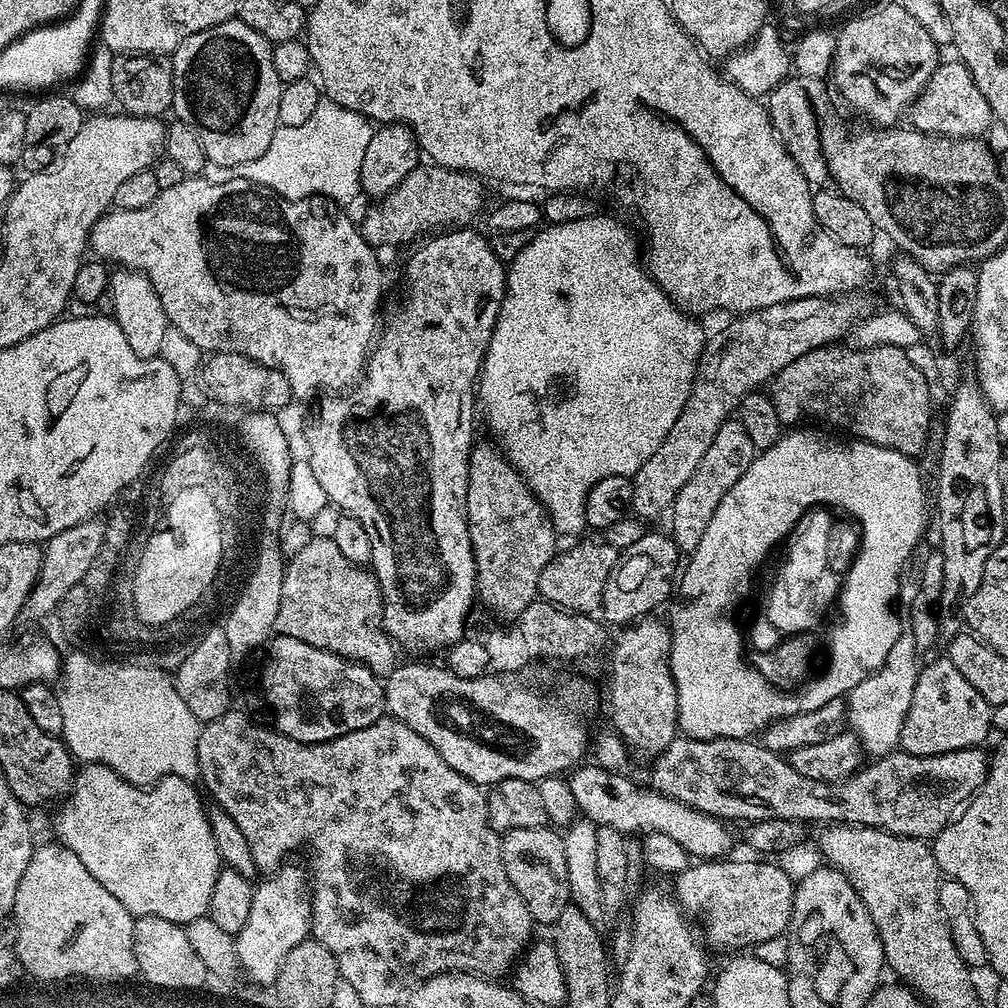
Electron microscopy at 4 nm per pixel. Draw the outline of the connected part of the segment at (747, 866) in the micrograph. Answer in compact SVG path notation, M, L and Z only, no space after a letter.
M732 859L696 862L685 872L679 872L674 877L674 896L681 909L689 917L697 916L704 923L707 943L716 948L744 950L747 944L755 946L784 936L792 921L792 903L796 893L794 880L788 877L786 869L767 864L764 861L767 859Z

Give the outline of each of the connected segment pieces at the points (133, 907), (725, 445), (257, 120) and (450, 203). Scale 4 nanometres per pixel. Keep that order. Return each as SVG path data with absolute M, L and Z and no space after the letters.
M85 763L81 768L84 769L81 772L79 769L75 773L70 795L57 807L61 808L57 810L56 817L52 820L52 828L56 831L55 839L70 850L74 850L74 854L78 854L82 866L86 866L86 870L90 870L90 874L94 874L94 878L98 878L98 882L102 882L102 886L106 886L106 890L110 890L110 894L114 894L114 898L118 898L118 902L122 902L122 906L126 906L126 910L133 918L157 916L158 918L166 918L166 922L187 926L193 920L207 916L210 894L214 891L214 882L220 873L222 861L208 821L208 808L200 801L200 796L196 793L195 787L197 785L193 781L183 780L180 776L163 776L151 786L141 786L131 784L129 780L123 780L117 772L110 770L104 764Z
M729 418L720 427L718 434L714 434L714 442L710 442L710 448L703 455L698 468L690 475L690 480L678 490L670 507L670 535L681 553L690 554L696 549L706 526L710 526L714 510L718 510L718 502L722 502L722 498L726 498L726 490L730 490L730 486L734 486L734 482L738 482L742 474L746 474L750 462L756 455L757 448L739 419Z
M233 18L218 26L210 26L198 34L190 34L176 51L171 53L172 73L174 74L174 94L171 111L175 119L186 122L198 134L202 142L204 159L218 162L218 166L242 166L262 158L270 138L281 127L278 118L278 102L282 87L272 61L272 45L258 30L250 30L246 22Z
M431 162L418 166L410 170L410 174L406 174L406 178L402 178L402 182L398 182L391 192L373 203L376 205L358 224L362 238L366 238L370 247L380 250L383 244L408 244L437 230L471 225L472 219L480 211L485 211L484 184L481 177L473 176L470 172L455 172L453 168L444 168Z

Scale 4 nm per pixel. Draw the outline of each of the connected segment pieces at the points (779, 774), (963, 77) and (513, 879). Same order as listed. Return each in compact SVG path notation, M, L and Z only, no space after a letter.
M680 734L670 742L663 753L651 761L651 787L663 796L669 796L700 812L719 816L725 822L732 820L790 820L824 826L863 826L877 828L895 836L909 836L915 840L931 841L964 805L975 796L976 791L988 777L989 753L983 747L963 748L937 756L915 756L912 752L897 750L886 756L865 763L853 776L844 780L818 782L806 778L794 770L794 766L781 753L771 752L752 738L739 740L719 736L716 740L689 740Z
M952 58L949 64L937 63L934 74L928 79L920 95L911 101L911 127L917 132L953 138L980 138L994 124L992 108L982 96L982 90L974 82L970 70L959 59Z
M552 826L510 829L501 835L500 853L502 866L506 866L506 878L510 878L510 886L522 894L522 902L526 902L526 910L530 910L533 921L537 925L552 925L572 899L561 833Z

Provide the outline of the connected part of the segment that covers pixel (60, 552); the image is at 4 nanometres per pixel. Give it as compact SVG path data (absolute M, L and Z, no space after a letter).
M84 524L84 527L70 526L62 530L62 534L47 540L42 548L44 562L40 567L40 576L36 579L36 585L24 604L23 615L29 616L32 620L40 620L51 612L53 615L62 601L70 596L74 586L86 580L87 571L92 567L102 542L100 524Z

